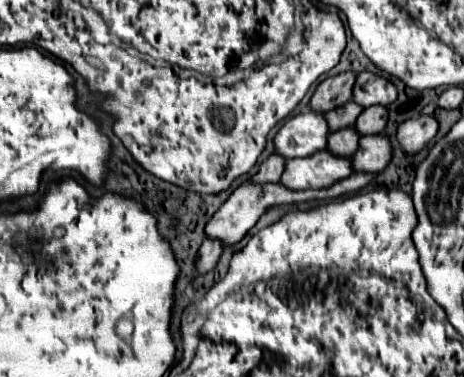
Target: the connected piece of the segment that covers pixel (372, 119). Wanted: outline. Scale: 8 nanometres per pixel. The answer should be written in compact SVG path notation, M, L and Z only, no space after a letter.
M372 105L360 113L354 127L358 129L360 135L370 135L370 133L382 133L386 129L386 123L388 123L388 107Z

